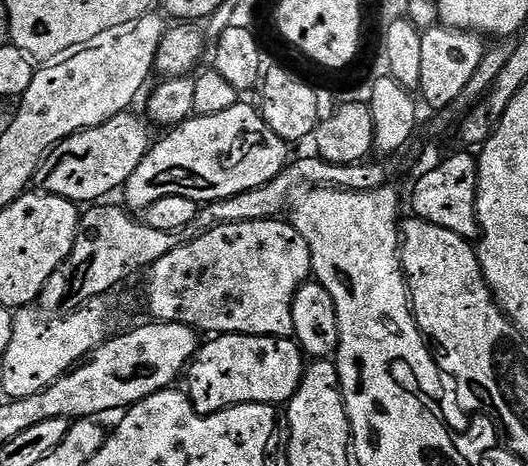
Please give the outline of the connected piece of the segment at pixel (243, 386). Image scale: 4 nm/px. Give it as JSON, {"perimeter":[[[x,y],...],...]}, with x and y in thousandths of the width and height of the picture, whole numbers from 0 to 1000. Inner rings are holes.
{"perimeter":[[[417,717],[413,723],[394,727],[400,730],[394,736],[390,730],[369,755],[369,766],[362,773],[358,794],[350,805],[350,815],[354,813],[352,845],[360,854],[362,871],[379,891],[405,891],[424,873],[456,865],[536,869],[559,850],[559,837],[566,830],[578,794],[578,777],[574,779],[578,762],[564,736],[549,725],[523,727],[509,719]]]}

